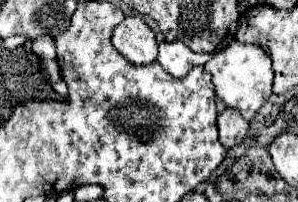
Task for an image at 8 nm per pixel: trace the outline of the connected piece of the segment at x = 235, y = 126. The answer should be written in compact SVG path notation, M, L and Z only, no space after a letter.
M226 108L220 116L218 116L218 128L220 128L220 142L226 150L238 146L246 132L248 132L248 122L236 112Z

